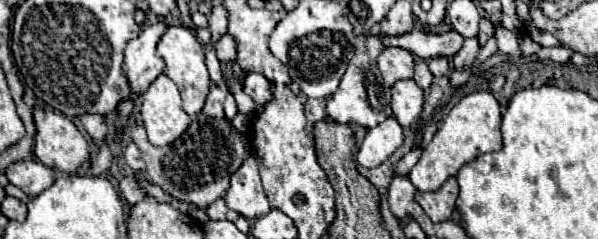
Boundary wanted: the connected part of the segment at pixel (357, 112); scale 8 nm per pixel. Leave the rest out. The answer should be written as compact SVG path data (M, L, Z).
M365 35L357 43L355 55L341 79L341 85L335 91L335 95L327 101L327 107L325 107L327 115L331 119L335 119L337 123L355 123L355 125L371 129L371 127L377 127L379 123L383 123L387 117L391 117L391 107L389 107L391 93L385 91L383 79L375 65L375 59L383 51L383 47L385 45L383 45L381 35Z

